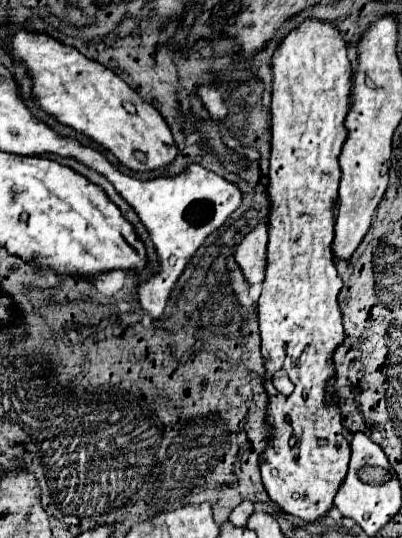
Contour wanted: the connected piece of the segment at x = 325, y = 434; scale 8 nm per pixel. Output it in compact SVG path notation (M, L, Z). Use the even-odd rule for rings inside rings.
M304 19L294 27L276 47L272 57L274 81L272 81L272 155L270 155L270 229L268 229L268 267L266 279L262 283L262 295L258 299L260 317L260 337L262 355L266 359L266 393L268 393L268 421L272 423L272 439L260 457L262 481L270 499L288 515L300 517L302 521L320 521L332 509L334 495L342 485L348 461L350 443L344 437L342 417L336 405L326 405L326 379L334 375L332 353L342 343L342 315L338 309L338 291L342 289L342 279L334 267L332 239L332 201L338 197L340 165L338 155L342 143L346 141L344 117L350 105L352 89L352 69L346 55L348 43L344 35L330 23L320 19ZM284 369L290 381L296 385L294 393L284 397L274 385L272 375Z

